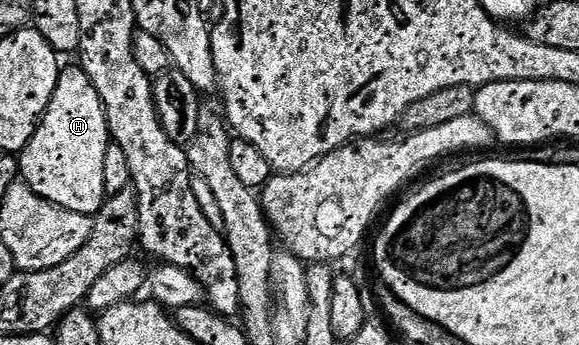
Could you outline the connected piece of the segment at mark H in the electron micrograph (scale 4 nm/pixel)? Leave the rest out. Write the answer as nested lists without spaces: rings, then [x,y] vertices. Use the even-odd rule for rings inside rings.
[[[64,65],[59,72],[57,88],[35,129],[35,135],[18,155],[19,174],[37,196],[69,212],[94,216],[103,206],[105,192],[105,148],[109,141],[107,117],[93,88],[93,80],[82,65]]]

